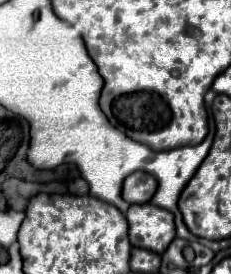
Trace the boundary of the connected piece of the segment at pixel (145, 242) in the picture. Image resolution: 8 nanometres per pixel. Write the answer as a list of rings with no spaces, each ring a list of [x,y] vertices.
[[[151,203],[131,205],[125,217],[129,221],[129,239],[133,247],[163,253],[175,239],[173,213],[161,207],[155,207]]]

